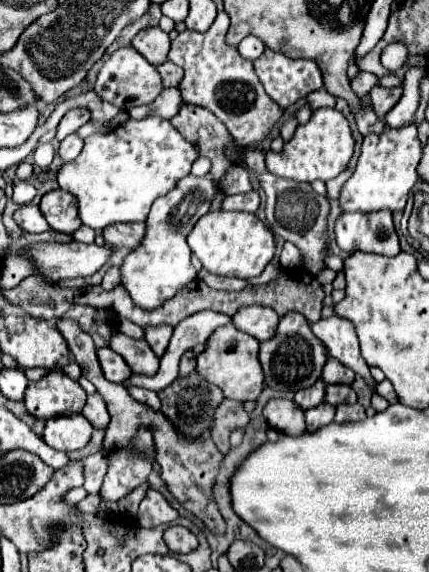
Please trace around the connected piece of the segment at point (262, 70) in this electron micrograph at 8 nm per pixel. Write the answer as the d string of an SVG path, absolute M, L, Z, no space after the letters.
M266 49L262 57L254 61L254 69L270 99L282 109L290 107L302 97L308 97L308 93L324 85L322 73L314 61L290 59L272 49Z

